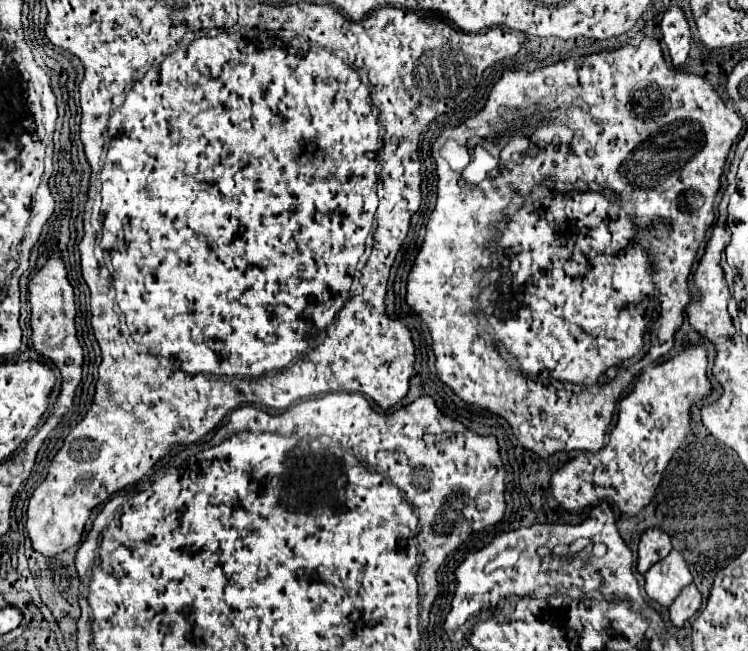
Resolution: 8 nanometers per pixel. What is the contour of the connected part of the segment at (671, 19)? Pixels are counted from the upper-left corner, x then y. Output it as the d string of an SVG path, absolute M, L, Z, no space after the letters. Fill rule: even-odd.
M671 6L665 12L661 22L661 32L663 32L663 42L667 44L671 54L671 62L675 68L679 68L681 64L685 64L691 48L691 30L681 8Z

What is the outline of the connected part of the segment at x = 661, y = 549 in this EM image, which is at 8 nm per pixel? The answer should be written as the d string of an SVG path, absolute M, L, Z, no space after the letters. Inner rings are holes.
M649 530L643 534L639 542L639 560L637 560L637 572L645 574L653 564L663 560L671 552L671 542L667 540L667 534L661 530Z

